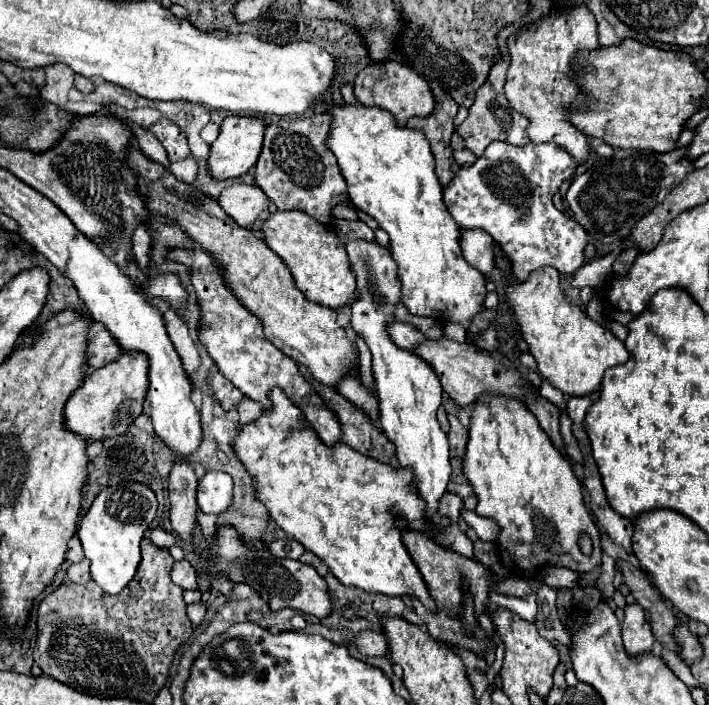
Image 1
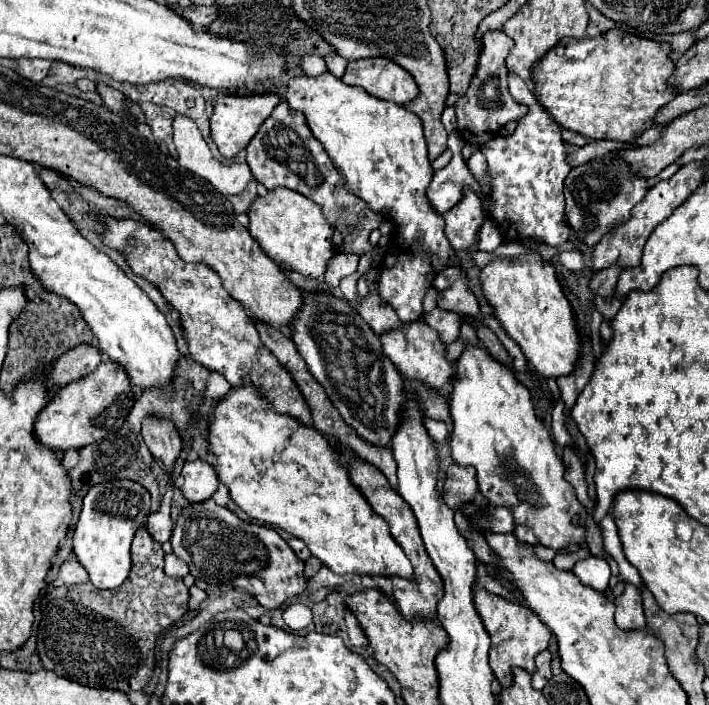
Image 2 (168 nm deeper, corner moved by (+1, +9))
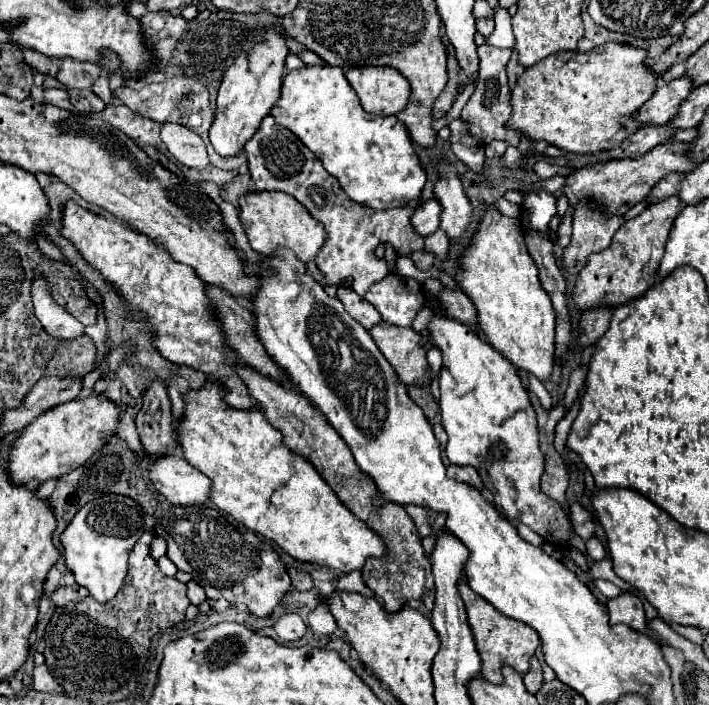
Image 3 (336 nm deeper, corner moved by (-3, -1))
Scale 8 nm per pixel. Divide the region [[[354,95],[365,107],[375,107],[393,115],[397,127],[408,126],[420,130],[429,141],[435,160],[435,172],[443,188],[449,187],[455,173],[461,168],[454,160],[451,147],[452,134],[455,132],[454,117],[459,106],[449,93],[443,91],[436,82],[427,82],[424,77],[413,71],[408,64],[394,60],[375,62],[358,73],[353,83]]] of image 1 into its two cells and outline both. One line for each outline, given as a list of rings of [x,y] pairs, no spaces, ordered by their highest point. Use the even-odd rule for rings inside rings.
[[[394,60],[375,62],[358,73],[353,83],[354,95],[365,107],[375,107],[388,111],[393,115],[397,127],[407,126],[411,117],[432,115],[436,108],[436,99],[429,82],[413,71],[408,64]]]
[[[429,82],[429,85],[436,99],[436,108],[432,115],[425,118],[411,117],[407,126],[409,129],[420,130],[426,136],[434,156],[437,179],[446,188],[461,168],[454,160],[451,147],[452,134],[455,132],[454,117],[459,106],[436,82]]]

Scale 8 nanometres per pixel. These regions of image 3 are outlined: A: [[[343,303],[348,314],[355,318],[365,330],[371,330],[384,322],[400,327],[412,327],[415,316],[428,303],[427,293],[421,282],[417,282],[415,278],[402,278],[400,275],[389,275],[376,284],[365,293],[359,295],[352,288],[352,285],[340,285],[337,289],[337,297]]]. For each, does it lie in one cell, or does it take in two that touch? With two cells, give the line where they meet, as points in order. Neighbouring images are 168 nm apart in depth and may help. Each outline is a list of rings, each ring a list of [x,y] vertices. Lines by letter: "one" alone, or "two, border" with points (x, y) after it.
A: two, border (364, 295), (375, 308), (384, 320)

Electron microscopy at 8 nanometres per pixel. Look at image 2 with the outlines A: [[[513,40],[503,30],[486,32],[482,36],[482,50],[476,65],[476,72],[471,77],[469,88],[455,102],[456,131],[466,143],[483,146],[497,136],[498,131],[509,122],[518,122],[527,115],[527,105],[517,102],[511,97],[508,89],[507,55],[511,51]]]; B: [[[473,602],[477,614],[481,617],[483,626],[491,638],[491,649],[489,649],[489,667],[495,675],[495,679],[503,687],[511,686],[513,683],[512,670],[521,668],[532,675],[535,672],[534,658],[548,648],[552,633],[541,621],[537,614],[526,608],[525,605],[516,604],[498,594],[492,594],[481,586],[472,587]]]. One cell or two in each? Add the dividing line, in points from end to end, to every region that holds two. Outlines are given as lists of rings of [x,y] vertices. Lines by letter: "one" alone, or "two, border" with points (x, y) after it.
A: one
B: one

